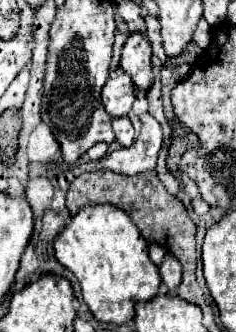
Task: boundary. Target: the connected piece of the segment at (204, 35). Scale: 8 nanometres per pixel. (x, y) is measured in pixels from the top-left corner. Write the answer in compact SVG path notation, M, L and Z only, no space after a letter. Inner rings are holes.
M202 17L200 23L198 23L198 29L194 31L194 43L200 47L200 49L206 49L210 45L210 39L212 39L212 27L206 23L206 19Z

